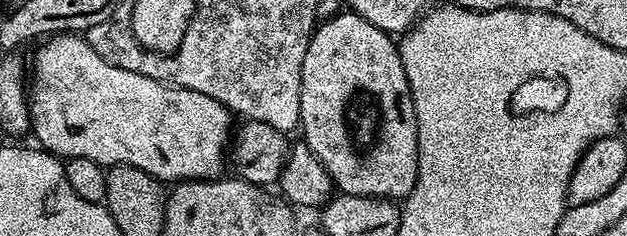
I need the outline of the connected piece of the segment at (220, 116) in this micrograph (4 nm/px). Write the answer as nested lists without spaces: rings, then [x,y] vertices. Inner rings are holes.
[[[77,32],[54,34],[41,44],[33,54],[31,77],[27,82],[29,125],[40,149],[62,160],[82,158],[95,160],[95,164],[106,168],[143,168],[143,172],[162,184],[222,177],[224,170],[221,169],[227,166],[227,147],[235,118],[219,100],[211,100],[211,96],[203,96],[203,92],[170,86],[168,82],[148,78],[139,72],[127,72],[127,68],[103,60],[103,56],[91,48],[88,37]]]

